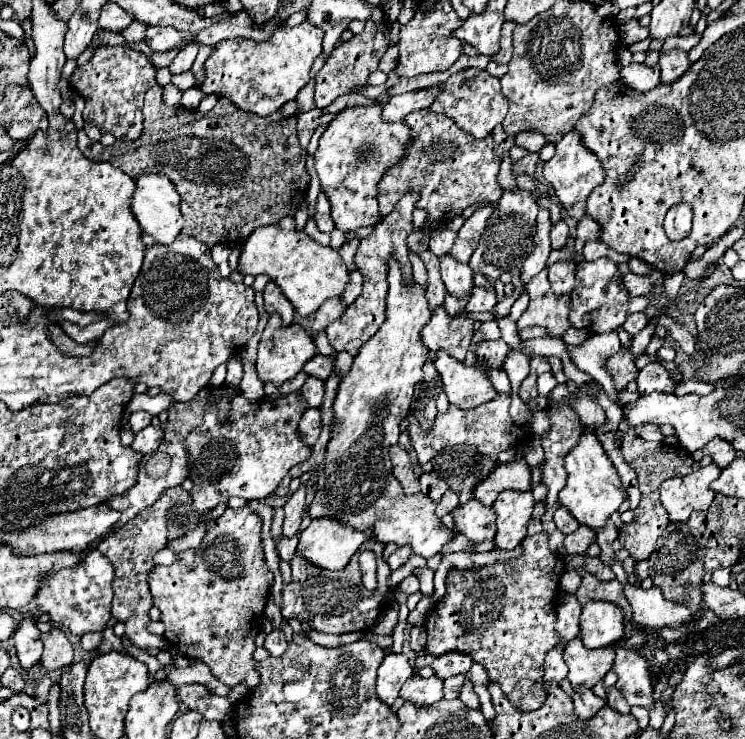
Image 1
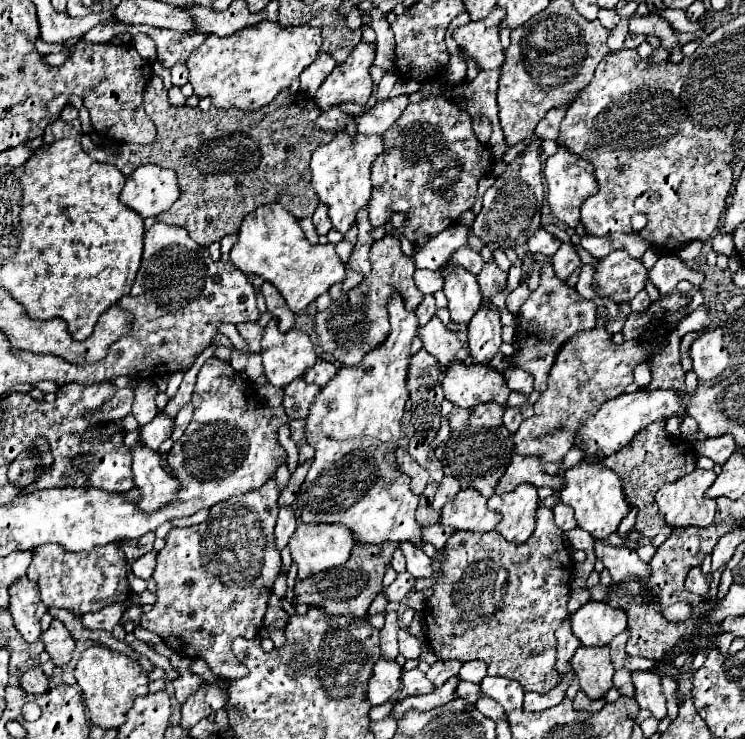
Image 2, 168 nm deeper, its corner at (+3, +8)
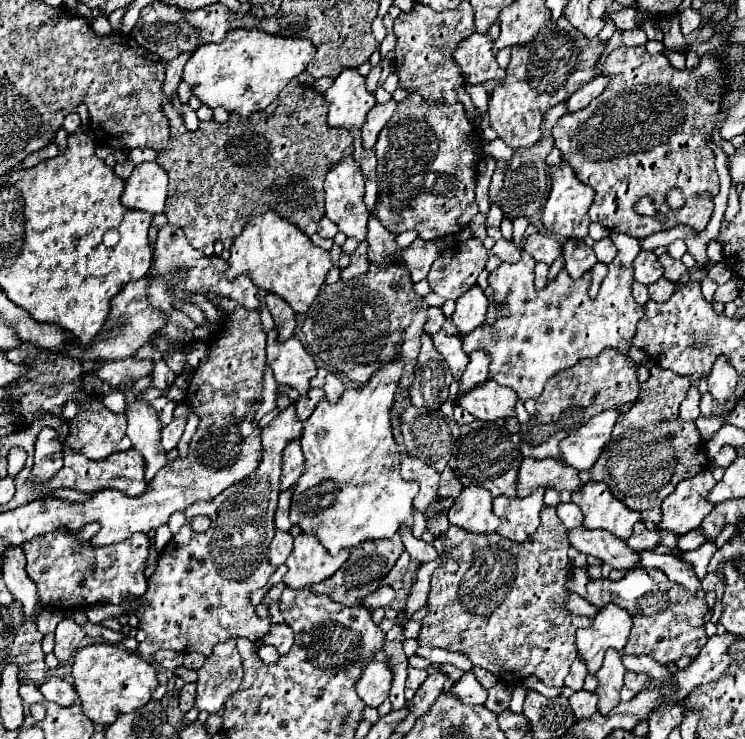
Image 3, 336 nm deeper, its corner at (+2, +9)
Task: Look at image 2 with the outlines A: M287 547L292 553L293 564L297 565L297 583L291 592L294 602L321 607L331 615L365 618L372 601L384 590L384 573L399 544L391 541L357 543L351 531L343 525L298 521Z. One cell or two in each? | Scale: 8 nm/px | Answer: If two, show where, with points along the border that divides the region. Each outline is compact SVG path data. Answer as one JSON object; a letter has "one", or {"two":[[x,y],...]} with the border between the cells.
{"A":{"two":[[357,543],[350,550],[348,558],[341,564],[297,581]]}}

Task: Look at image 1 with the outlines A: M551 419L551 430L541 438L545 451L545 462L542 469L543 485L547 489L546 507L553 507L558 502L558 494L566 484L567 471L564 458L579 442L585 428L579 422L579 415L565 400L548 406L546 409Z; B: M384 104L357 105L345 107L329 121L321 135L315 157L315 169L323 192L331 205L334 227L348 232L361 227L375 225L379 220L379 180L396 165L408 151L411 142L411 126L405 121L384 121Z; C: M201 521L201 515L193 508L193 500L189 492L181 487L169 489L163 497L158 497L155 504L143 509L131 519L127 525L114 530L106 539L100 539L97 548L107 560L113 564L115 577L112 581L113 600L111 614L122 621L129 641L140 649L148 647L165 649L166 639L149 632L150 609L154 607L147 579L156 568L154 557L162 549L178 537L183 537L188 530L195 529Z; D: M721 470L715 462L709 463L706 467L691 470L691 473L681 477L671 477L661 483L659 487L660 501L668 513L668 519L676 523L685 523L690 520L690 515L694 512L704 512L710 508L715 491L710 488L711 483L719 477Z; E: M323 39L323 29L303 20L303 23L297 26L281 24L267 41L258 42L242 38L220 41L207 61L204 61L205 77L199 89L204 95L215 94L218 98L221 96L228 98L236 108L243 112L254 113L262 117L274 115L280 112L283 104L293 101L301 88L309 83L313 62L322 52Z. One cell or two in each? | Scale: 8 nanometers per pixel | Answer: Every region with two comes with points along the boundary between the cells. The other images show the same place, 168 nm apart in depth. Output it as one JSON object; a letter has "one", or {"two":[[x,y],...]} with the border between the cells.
{"A":"one","B":"one","C":"one","D":"one","E":"one"}

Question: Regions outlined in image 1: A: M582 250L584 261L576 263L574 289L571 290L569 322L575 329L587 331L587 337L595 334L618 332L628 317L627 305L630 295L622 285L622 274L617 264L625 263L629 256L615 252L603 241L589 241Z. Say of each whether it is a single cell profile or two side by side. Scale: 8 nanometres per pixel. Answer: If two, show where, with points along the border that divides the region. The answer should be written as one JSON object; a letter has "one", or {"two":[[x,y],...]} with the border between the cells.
{"A":{"two":[[585,260],[606,256],[616,264]]}}

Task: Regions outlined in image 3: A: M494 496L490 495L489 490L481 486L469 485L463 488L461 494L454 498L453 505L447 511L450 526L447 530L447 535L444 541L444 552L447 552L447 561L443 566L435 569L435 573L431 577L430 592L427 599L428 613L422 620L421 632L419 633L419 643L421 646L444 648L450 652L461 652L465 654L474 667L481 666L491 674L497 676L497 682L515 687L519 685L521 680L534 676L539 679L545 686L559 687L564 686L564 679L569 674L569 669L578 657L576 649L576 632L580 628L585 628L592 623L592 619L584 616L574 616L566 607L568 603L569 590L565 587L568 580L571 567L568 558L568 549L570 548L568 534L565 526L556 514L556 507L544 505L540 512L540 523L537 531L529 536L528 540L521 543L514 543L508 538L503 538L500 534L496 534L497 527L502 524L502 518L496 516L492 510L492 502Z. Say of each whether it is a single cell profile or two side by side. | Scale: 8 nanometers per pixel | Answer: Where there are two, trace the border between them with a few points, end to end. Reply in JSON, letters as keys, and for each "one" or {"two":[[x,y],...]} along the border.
{"A":{"two":[[450,525],[458,525],[473,532],[495,532]]}}

